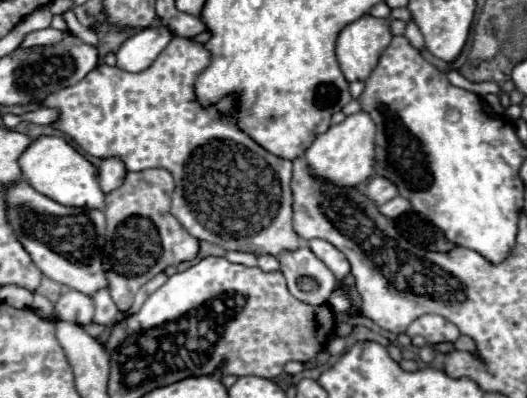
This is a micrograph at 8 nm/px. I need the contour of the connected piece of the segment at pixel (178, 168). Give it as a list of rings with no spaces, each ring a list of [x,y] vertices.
[[[175,36],[149,68],[133,74],[123,72],[117,66],[101,64],[93,72],[89,72],[79,84],[67,86],[65,90],[59,90],[57,94],[45,98],[43,106],[61,110],[61,120],[53,124],[53,128],[71,136],[91,156],[117,156],[125,162],[127,170],[141,170],[149,166],[167,168],[177,182],[177,200],[171,202],[171,214],[197,240],[219,244],[225,250],[253,252],[257,256],[277,256],[283,250],[295,250],[299,248],[301,238],[291,226],[291,162],[267,152],[237,126],[239,98],[235,94],[225,96],[211,106],[201,106],[197,102],[195,80],[209,66],[209,60],[211,54],[205,44],[199,44],[191,38]]]

